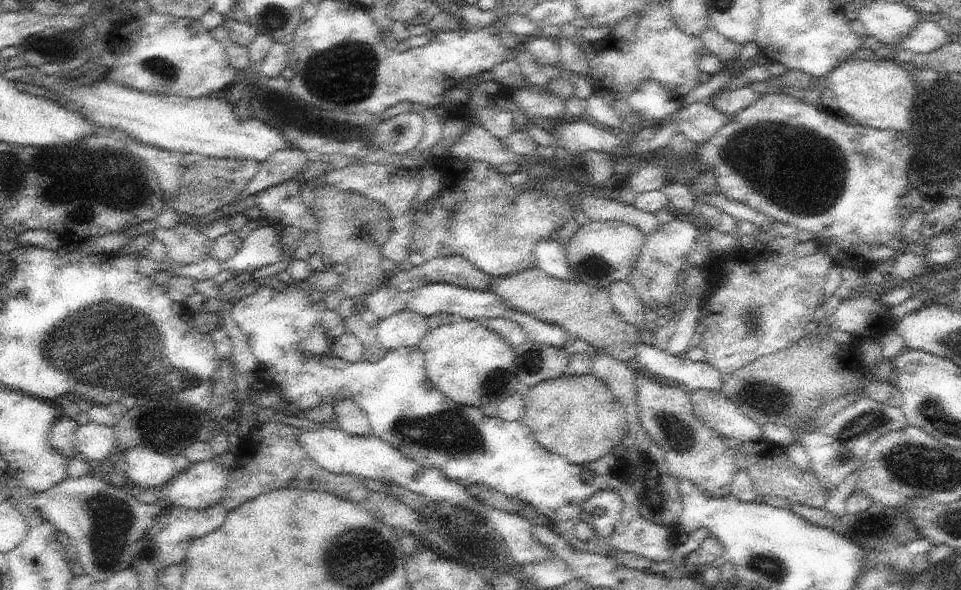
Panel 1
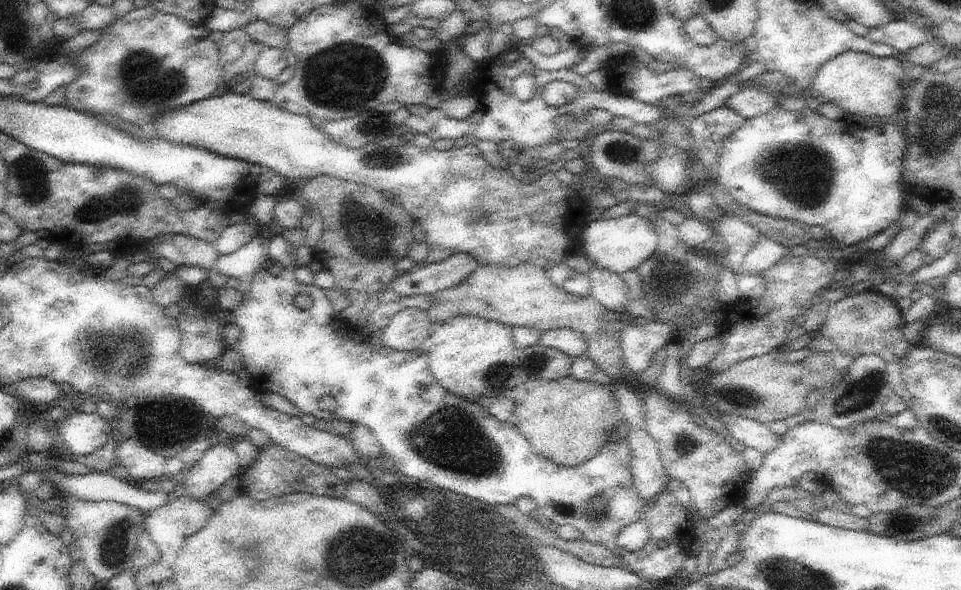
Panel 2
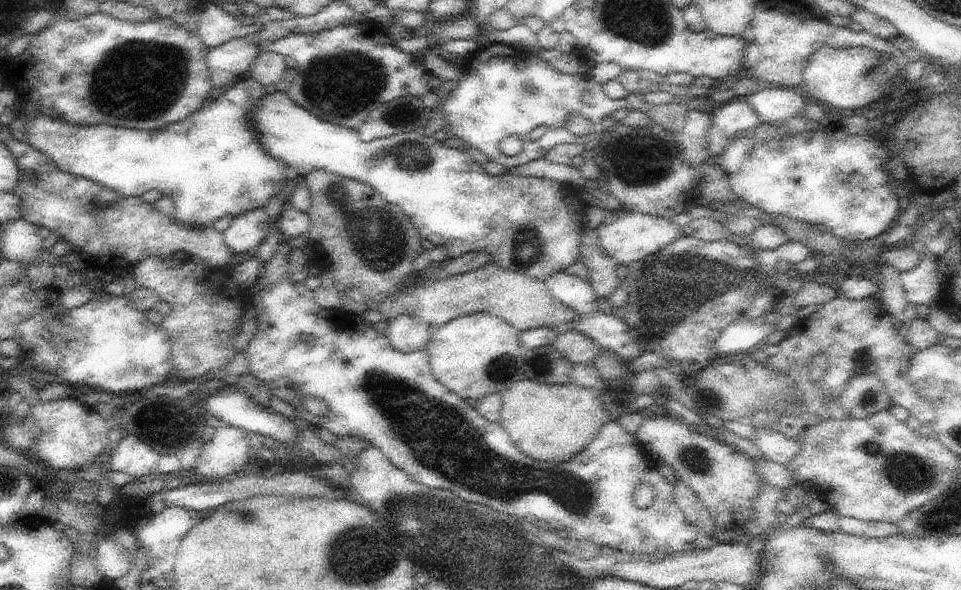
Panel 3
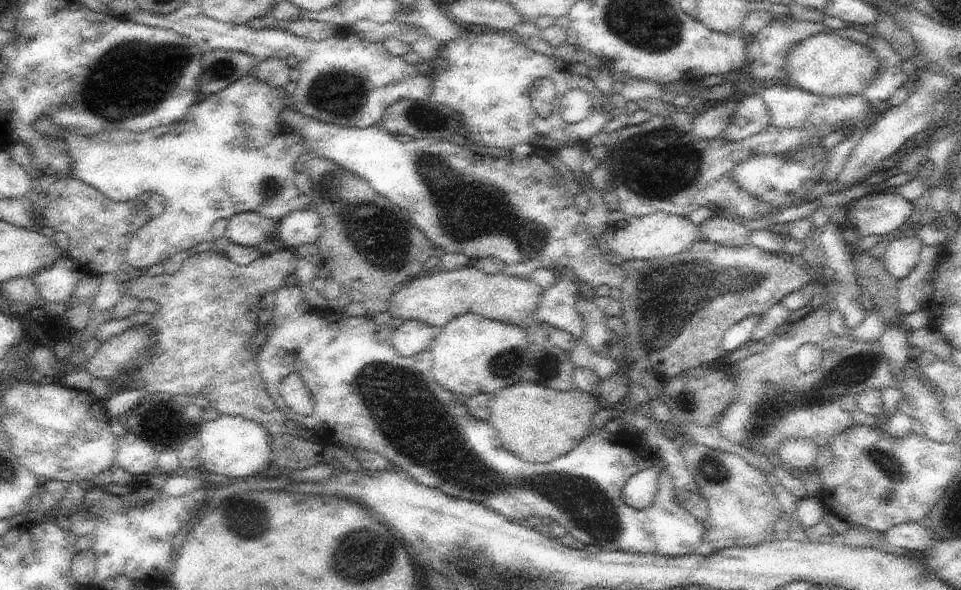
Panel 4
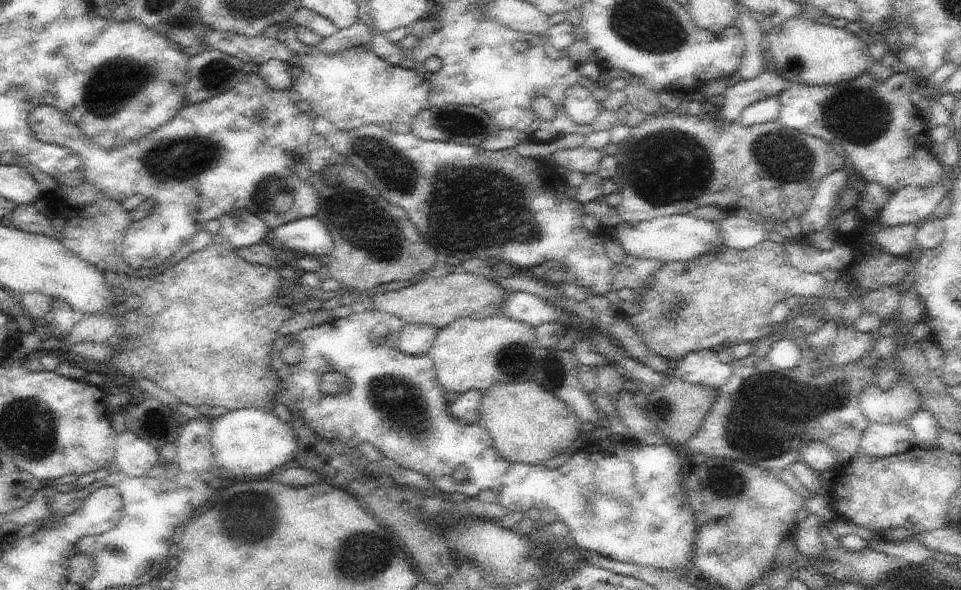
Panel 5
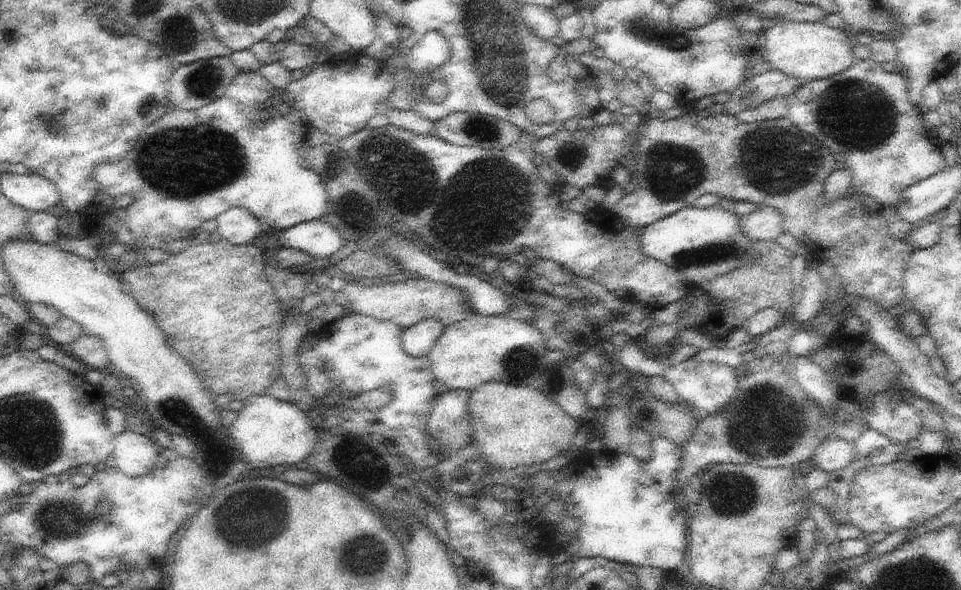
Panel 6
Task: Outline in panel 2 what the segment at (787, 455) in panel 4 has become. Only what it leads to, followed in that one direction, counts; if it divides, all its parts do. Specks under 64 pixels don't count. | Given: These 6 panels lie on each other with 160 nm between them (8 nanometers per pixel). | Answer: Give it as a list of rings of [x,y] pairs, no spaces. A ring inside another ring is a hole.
[[[721,414],[719,420],[726,426],[730,436],[744,442],[746,447],[764,453],[765,456],[774,452],[774,448],[778,446],[778,442],[781,440],[781,436],[774,434],[767,425],[762,425],[744,416]]]

